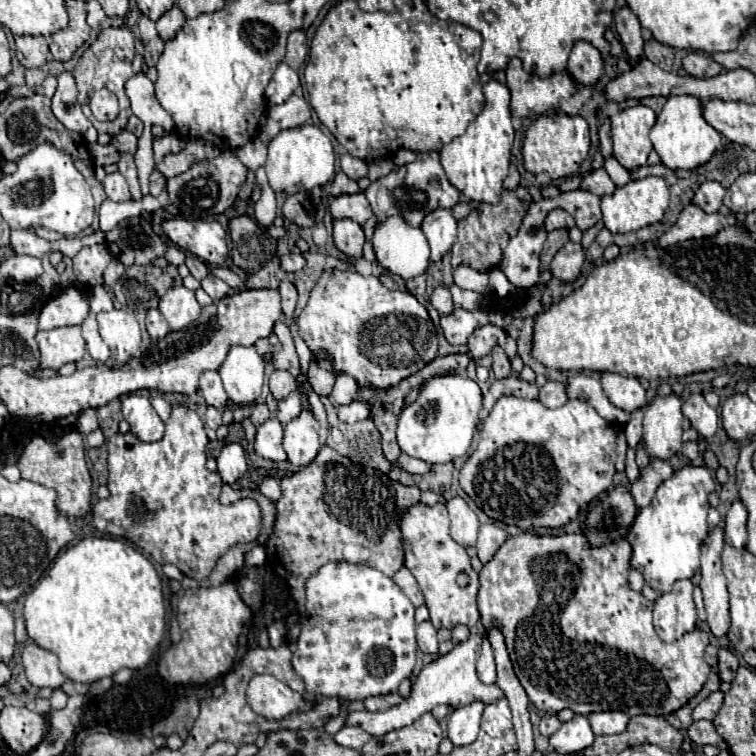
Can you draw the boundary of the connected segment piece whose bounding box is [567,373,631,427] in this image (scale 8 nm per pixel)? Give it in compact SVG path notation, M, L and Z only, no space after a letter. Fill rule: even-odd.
M579 373L575 377L569 377L567 381L567 395L573 399L581 399L581 401L587 401L589 405L593 405L593 409L603 417L607 419L609 423L613 425L627 425L629 419L631 419L631 413L615 407L609 397L603 393L603 387L601 387L601 381L593 375L585 375L585 373Z

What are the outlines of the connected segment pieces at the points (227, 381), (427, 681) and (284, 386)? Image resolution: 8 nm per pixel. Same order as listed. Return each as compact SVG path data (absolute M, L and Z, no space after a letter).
M233 347L229 351L219 375L235 405L251 405L259 399L265 379L263 365L263 357L255 351L255 347Z
M471 635L465 643L455 645L455 649L447 655L437 657L435 661L431 661L429 665L425 665L421 669L421 673L417 675L409 697L405 697L399 705L387 709L387 711L357 711L357 713L349 713L347 717L347 725L361 725L369 735L381 737L387 735L391 729L401 729L411 725L413 721L417 721L421 717L421 713L431 711L435 705L447 705L451 709L457 707L465 707L471 701L483 701L483 703L495 703L497 699L503 697L503 691L497 685L483 685L479 681L479 677L471 677L471 671L475 671L475 661L479 657L481 651L481 637L479 635Z
M275 369L271 373L271 377L269 377L269 387L271 387L273 397L279 401L279 399L285 399L291 391L297 389L297 381L295 381L295 377L289 371Z

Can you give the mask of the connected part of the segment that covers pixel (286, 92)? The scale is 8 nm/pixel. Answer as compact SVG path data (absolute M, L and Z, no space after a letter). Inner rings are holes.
M285 61L277 65L273 79L269 81L267 89L265 89L265 97L269 101L269 105L279 105L283 101L287 101L287 97L291 97L295 93L295 89L299 87L299 75L297 71L293 71Z

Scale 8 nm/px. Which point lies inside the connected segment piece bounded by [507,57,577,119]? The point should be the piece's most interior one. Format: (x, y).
(529, 93)

